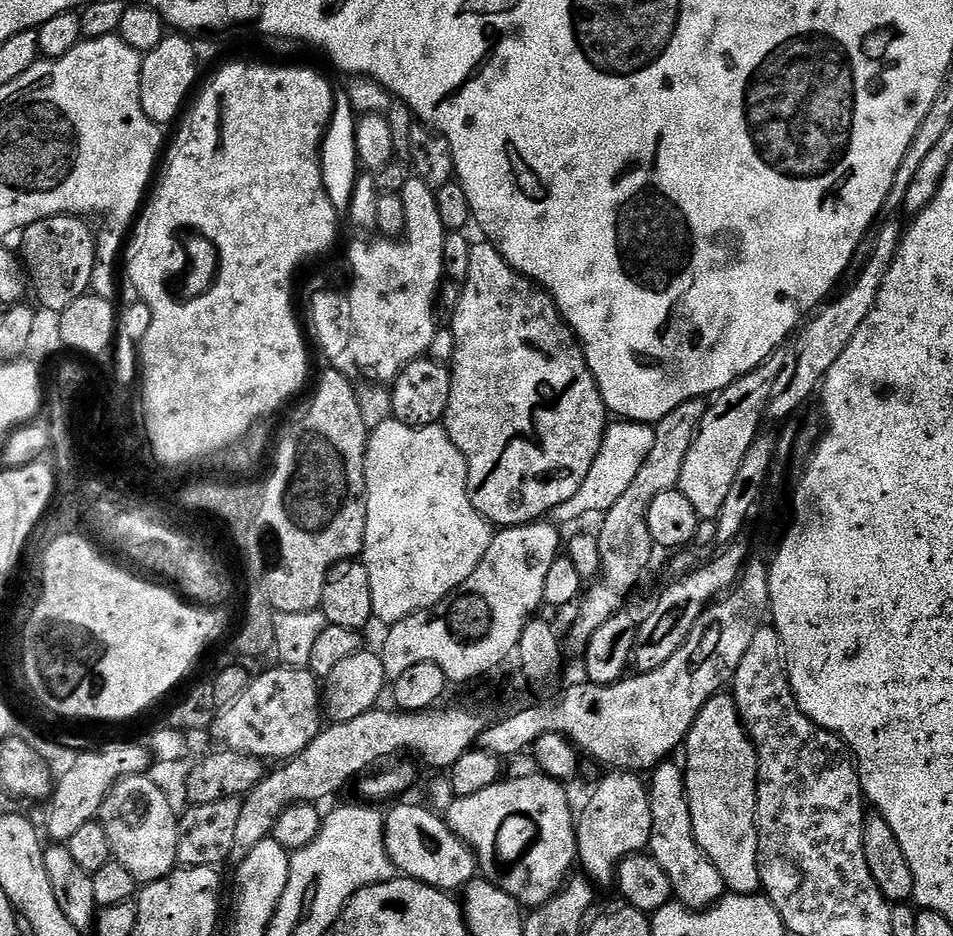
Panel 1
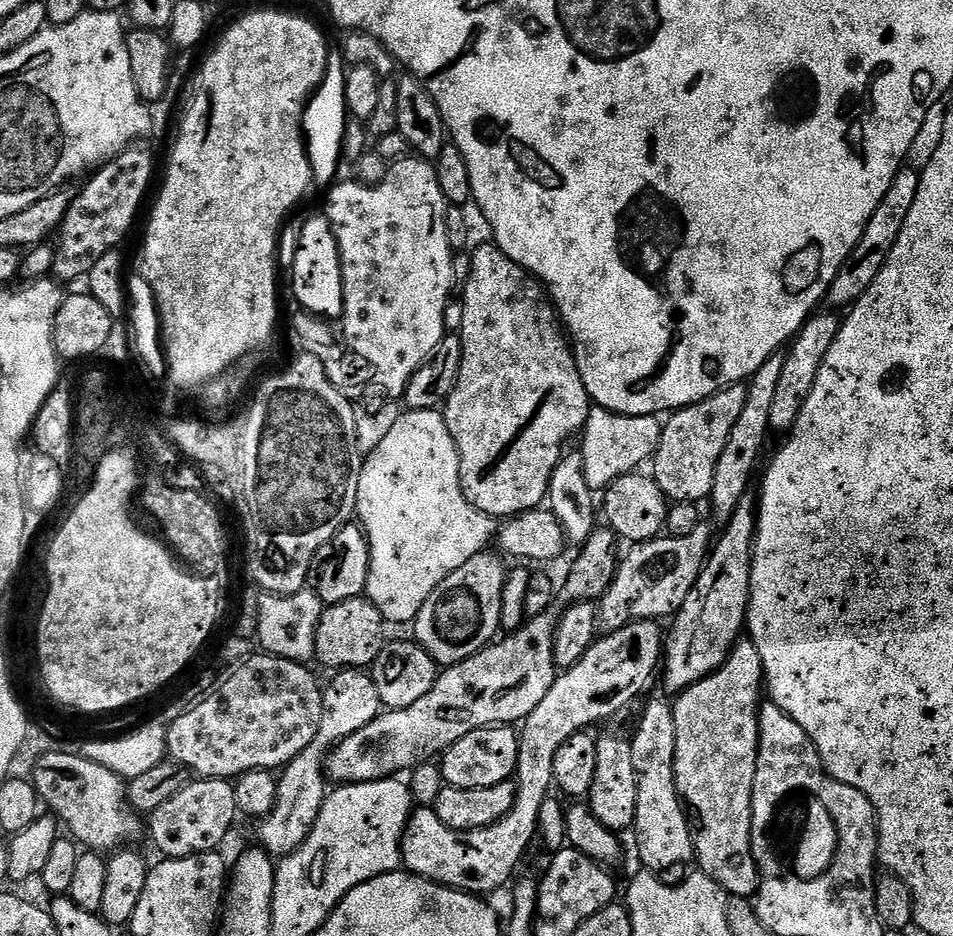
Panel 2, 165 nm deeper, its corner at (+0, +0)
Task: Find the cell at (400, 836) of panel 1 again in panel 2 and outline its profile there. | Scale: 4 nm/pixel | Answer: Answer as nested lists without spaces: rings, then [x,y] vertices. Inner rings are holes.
[[[637,620],[617,632],[601,635],[588,647],[586,654],[582,654],[582,658],[573,668],[563,669],[557,675],[554,686],[550,686],[546,698],[538,702],[538,707],[523,720],[519,729],[520,749],[514,777],[516,798],[512,809],[490,826],[475,828],[469,832],[456,832],[441,822],[435,807],[417,807],[408,822],[404,846],[400,849],[403,867],[416,876],[433,880],[435,884],[447,888],[456,888],[460,892],[488,894],[484,892],[498,891],[515,874],[520,859],[527,854],[528,847],[536,836],[536,827],[540,824],[540,815],[544,812],[548,791],[553,791],[554,788],[554,756],[558,754],[562,742],[566,742],[574,734],[591,729],[591,724],[596,724],[599,720],[608,720],[611,716],[618,715],[651,682],[655,672],[657,675],[662,664],[662,653],[666,648],[666,636],[665,633],[660,633],[660,627],[659,623],[651,620]]]

